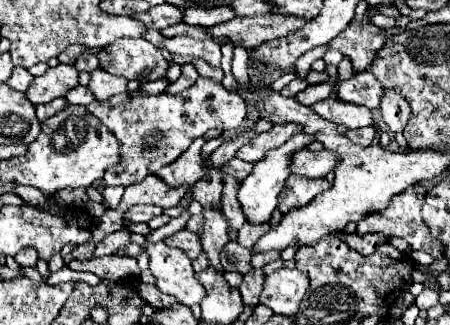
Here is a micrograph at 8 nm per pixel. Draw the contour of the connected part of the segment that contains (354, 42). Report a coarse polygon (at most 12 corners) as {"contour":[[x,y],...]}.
{"contour":[[354,16],[330,48],[352,60],[362,72],[384,44],[406,28],[370,26],[366,16]]}

